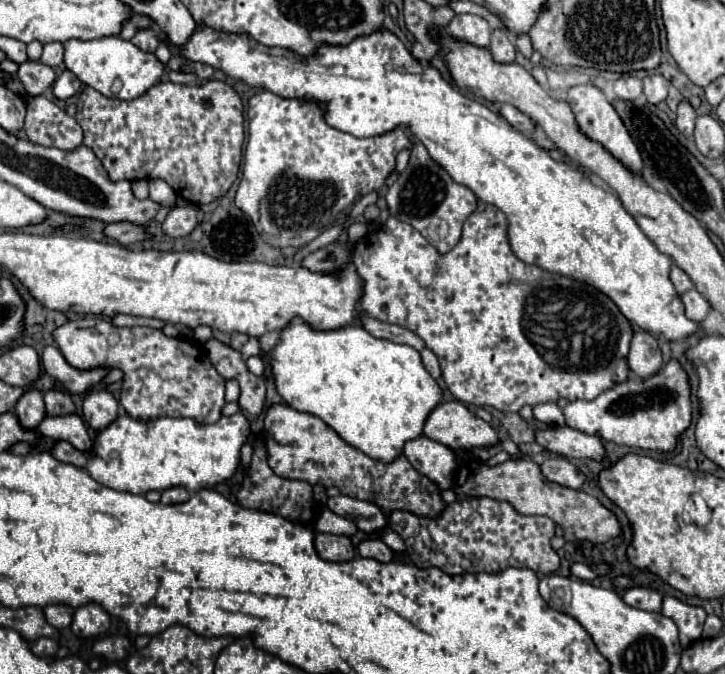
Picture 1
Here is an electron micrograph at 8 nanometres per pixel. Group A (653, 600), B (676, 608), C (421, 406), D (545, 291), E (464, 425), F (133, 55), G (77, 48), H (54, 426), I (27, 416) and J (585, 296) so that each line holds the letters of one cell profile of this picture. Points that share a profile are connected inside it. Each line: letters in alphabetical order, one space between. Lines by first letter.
A
B
C
D J
E
F G
H
I

